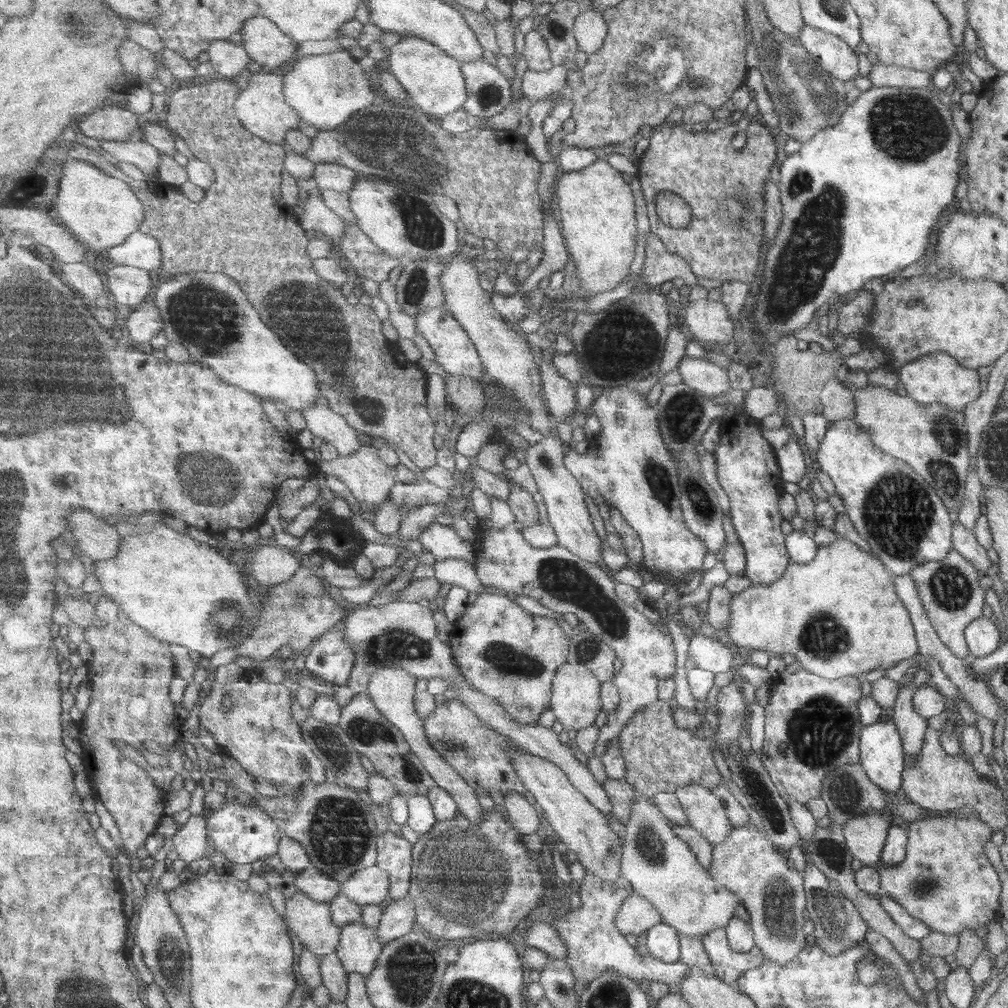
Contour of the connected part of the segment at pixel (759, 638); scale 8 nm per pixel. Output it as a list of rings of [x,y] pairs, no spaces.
[[[838,537],[834,542],[830,542],[829,546],[818,546],[816,548],[815,557],[809,563],[797,564],[789,562],[781,576],[777,580],[770,582],[767,586],[763,586],[762,584],[750,584],[745,590],[734,594],[730,599],[725,631],[718,637],[738,650],[751,649],[762,650],[768,654],[792,654],[795,660],[799,661],[799,664],[805,670],[821,678],[826,678],[827,680],[841,678],[843,676],[857,677],[858,675],[865,675],[867,672],[871,672],[871,670],[875,670],[876,668],[891,668],[891,666],[895,666],[899,660],[914,658],[918,652],[918,646],[916,645],[913,628],[909,621],[909,615],[903,603],[895,596],[892,581],[893,577],[893,575],[885,571],[882,563],[877,558],[873,558],[871,554],[860,550],[853,542]]]

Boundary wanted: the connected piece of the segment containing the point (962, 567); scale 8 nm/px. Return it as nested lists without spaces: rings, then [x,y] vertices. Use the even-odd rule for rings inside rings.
[[[952,549],[941,561],[915,566],[909,576],[913,579],[921,606],[938,640],[957,658],[966,662],[971,654],[963,632],[969,623],[981,616],[984,603],[984,590],[977,582],[978,575],[973,565]]]

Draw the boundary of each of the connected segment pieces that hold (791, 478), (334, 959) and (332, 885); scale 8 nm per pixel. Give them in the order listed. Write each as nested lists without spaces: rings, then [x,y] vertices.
[[[788,440],[778,450],[773,450],[780,481],[797,485],[801,477],[808,473],[808,461],[801,451],[800,442]]]
[[[333,952],[320,959],[320,972],[323,985],[330,993],[330,999],[334,1002],[345,1003],[348,994],[348,970],[341,963],[340,956]]]
[[[313,864],[297,874],[295,884],[299,891],[322,903],[331,903],[334,897],[342,892],[342,883],[327,876]]]

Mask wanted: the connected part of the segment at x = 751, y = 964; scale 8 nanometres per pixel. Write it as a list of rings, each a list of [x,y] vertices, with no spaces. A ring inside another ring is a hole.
[[[716,928],[700,937],[712,966],[712,975],[723,983],[733,986],[737,978],[745,971],[761,965],[764,956],[754,946],[745,953],[733,951],[728,945],[724,930]]]

